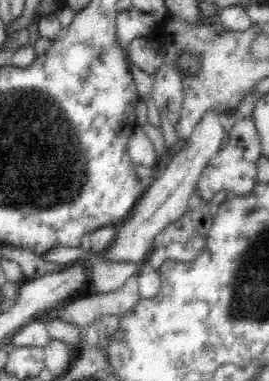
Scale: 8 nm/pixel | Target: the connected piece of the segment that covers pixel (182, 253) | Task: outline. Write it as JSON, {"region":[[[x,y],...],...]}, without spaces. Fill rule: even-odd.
{"region":[[[195,188],[195,192],[189,198],[185,214],[179,220],[171,222],[167,228],[163,228],[155,237],[151,250],[147,254],[147,258],[140,270],[144,268],[158,270],[166,260],[175,260],[179,265],[192,262],[204,249],[204,244],[207,242],[207,237],[212,227],[213,217],[214,215],[211,214],[209,207],[207,207],[207,202],[201,198],[198,188]]]}

